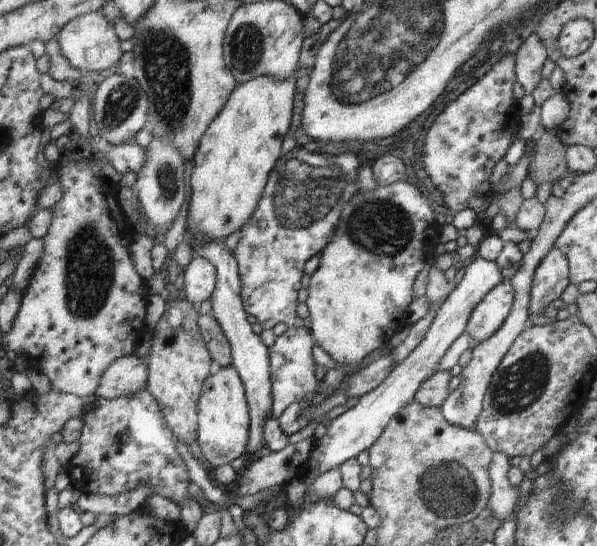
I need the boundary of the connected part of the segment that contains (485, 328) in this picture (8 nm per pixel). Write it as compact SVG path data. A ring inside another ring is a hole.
M501 281L483 297L483 300L479 302L471 313L467 323L466 333L471 337L473 342L471 348L491 338L491 335L505 322L513 303L514 288L510 281Z

